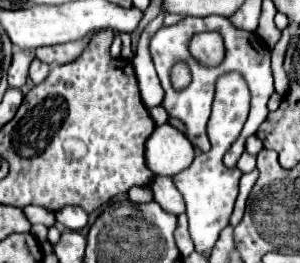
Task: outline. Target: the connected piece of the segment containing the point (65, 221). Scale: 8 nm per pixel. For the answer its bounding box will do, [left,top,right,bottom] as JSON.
[55,206,89,230]

